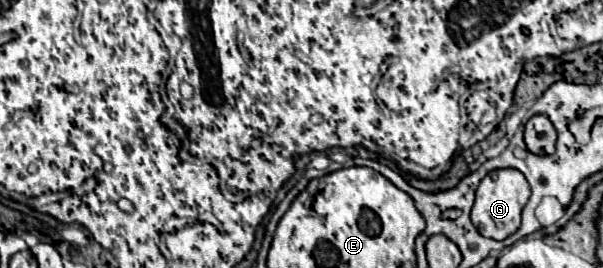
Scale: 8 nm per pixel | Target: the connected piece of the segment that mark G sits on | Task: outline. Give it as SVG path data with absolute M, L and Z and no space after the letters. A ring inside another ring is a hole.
M509 168L509 170L495 170L495 172L487 174L477 188L475 204L473 204L473 210L471 210L473 226L485 238L505 240L507 236L511 236L519 230L521 212L523 212L523 206L527 204L529 196L531 196L531 188L529 188L525 176L519 170Z

